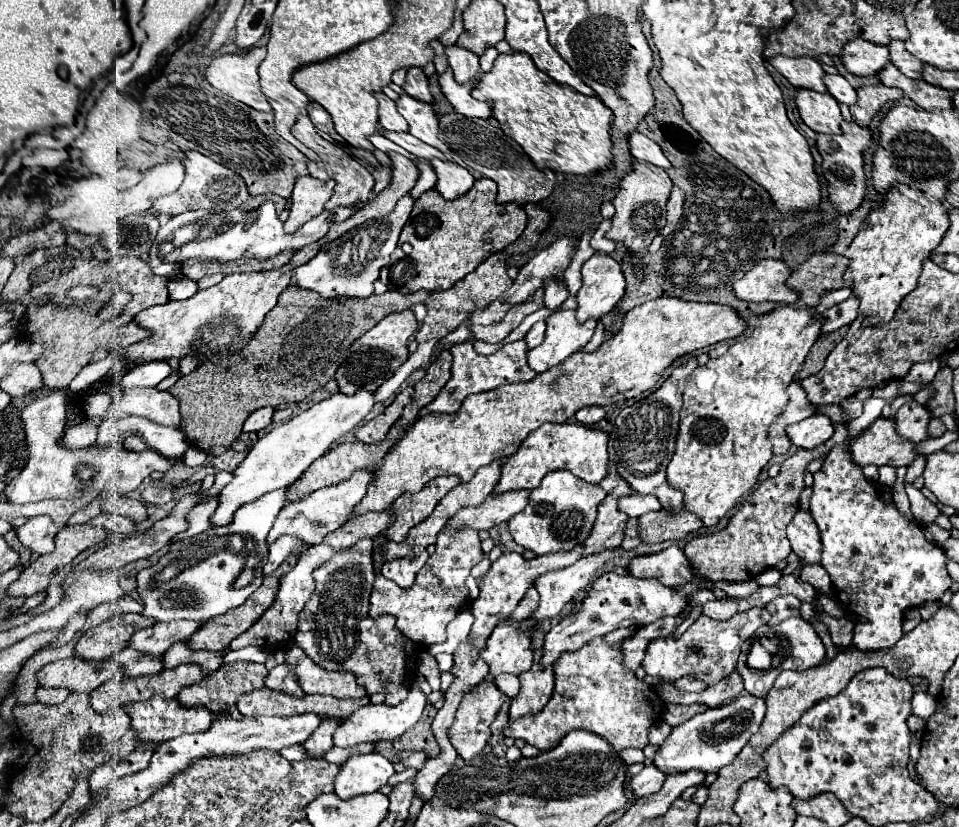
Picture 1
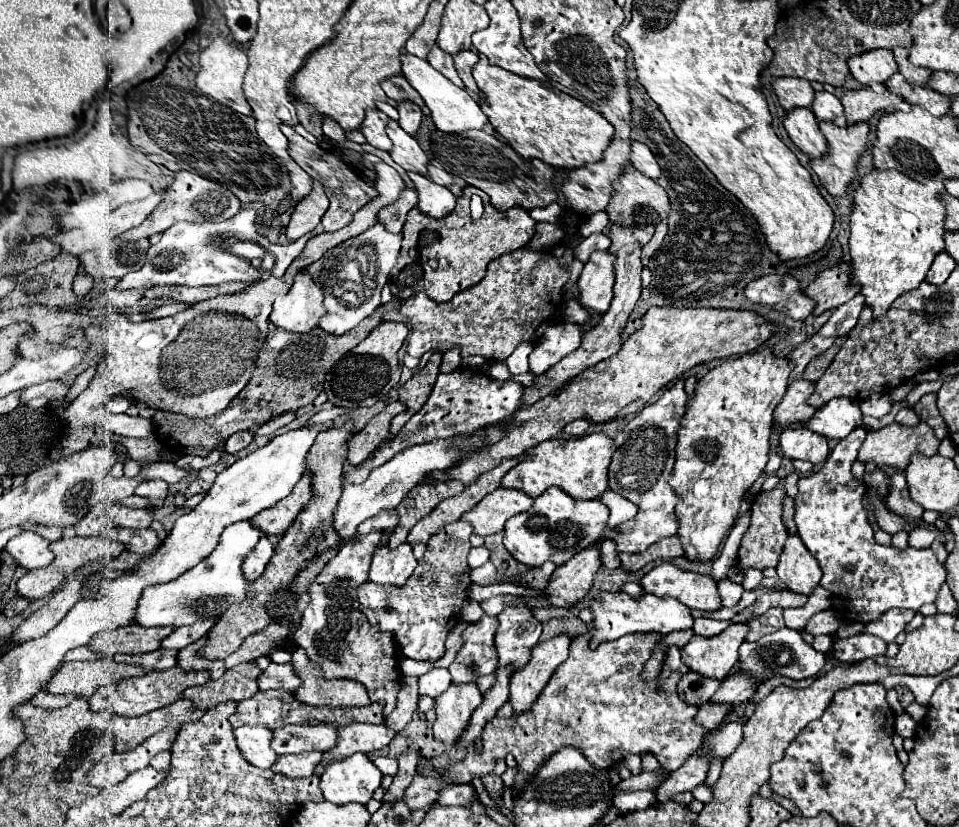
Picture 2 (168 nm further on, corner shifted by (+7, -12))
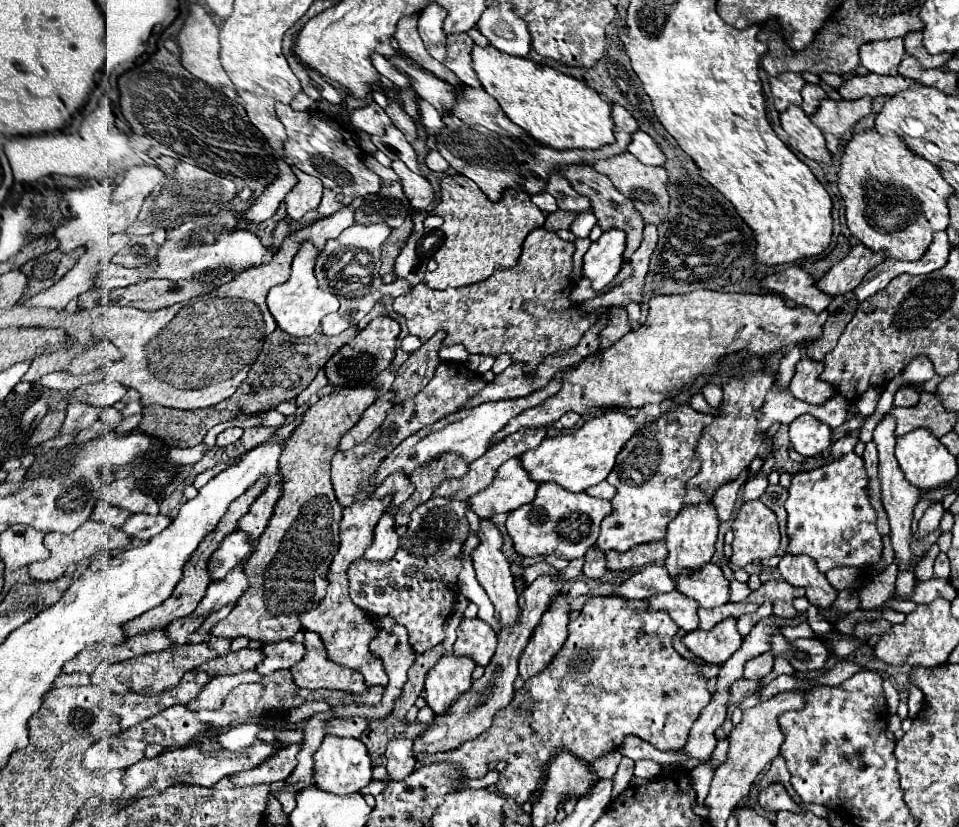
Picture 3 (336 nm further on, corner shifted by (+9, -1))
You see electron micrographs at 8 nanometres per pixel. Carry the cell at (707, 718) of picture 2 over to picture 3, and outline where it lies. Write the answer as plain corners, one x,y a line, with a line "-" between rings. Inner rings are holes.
738,679
732,687
730,687
730,701
736,705
738,701
742,701
748,693
758,691
762,685
762,681
752,681
752,679

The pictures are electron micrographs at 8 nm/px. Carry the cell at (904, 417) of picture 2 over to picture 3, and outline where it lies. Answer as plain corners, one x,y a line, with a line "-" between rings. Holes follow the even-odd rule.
902,385
894,395
896,407
914,407
920,401
920,391
912,385

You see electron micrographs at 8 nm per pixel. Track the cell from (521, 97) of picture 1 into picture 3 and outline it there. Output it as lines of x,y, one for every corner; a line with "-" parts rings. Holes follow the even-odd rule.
496,47
472,49
472,67
488,95
492,95
506,117
530,133
538,143
552,149
600,149
614,143
614,121
610,103
584,81
564,75
532,59
506,55

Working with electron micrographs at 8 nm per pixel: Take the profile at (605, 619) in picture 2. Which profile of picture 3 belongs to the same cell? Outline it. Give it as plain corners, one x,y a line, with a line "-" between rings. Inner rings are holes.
670,591
670,593
662,593
656,597
650,597
650,609
664,609
680,629
684,631
694,631
698,629
698,605
696,601
692,601
690,597
682,595
680,591

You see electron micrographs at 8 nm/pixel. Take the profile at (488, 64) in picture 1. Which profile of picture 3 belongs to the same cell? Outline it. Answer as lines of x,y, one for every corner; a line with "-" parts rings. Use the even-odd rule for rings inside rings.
468,33
448,35
448,53
444,65
468,87
480,87
478,75
472,69
472,47
474,41

